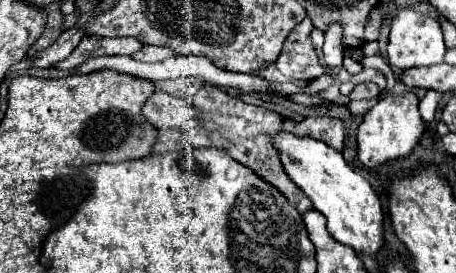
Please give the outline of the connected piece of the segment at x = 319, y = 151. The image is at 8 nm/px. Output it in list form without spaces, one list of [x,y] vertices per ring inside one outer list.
[[[276,132],[272,136],[272,146],[278,150],[282,168],[288,178],[312,200],[314,208],[326,216],[328,232],[338,242],[366,254],[376,254],[382,248],[384,240],[380,200],[368,180],[356,174],[338,150],[330,148],[320,140],[308,136],[294,136],[290,132]]]

